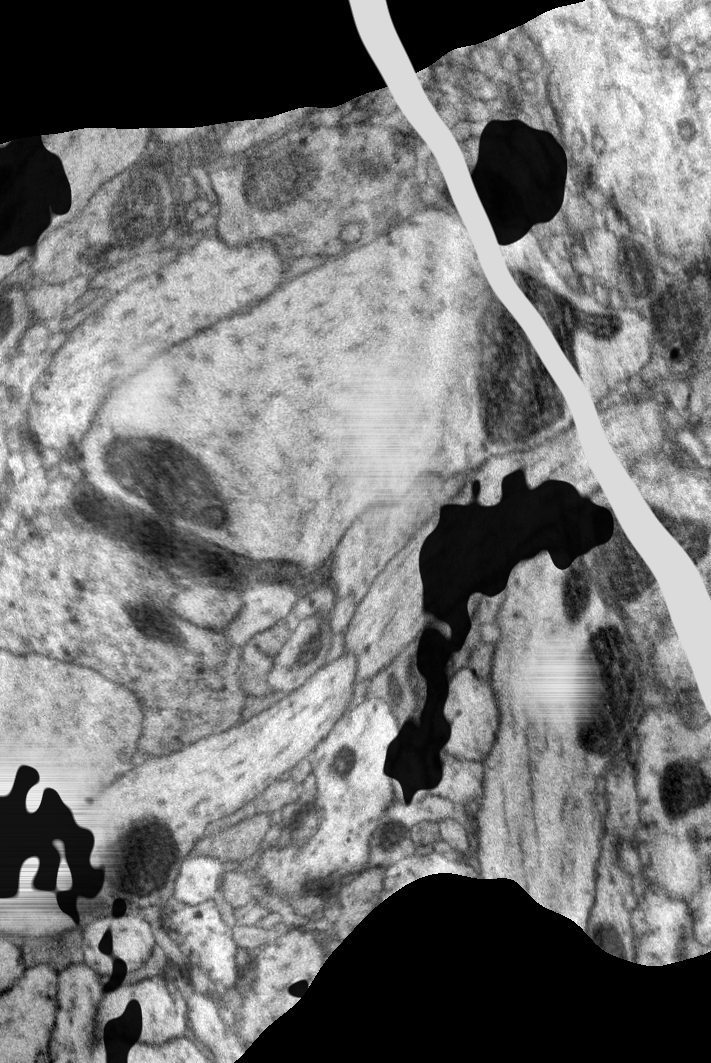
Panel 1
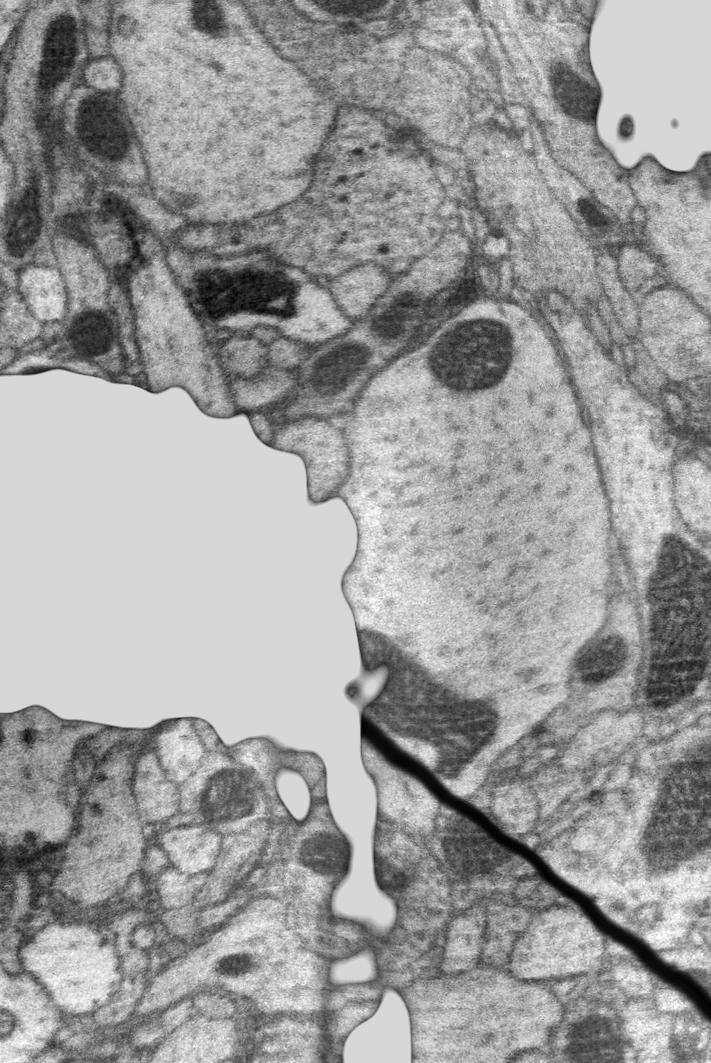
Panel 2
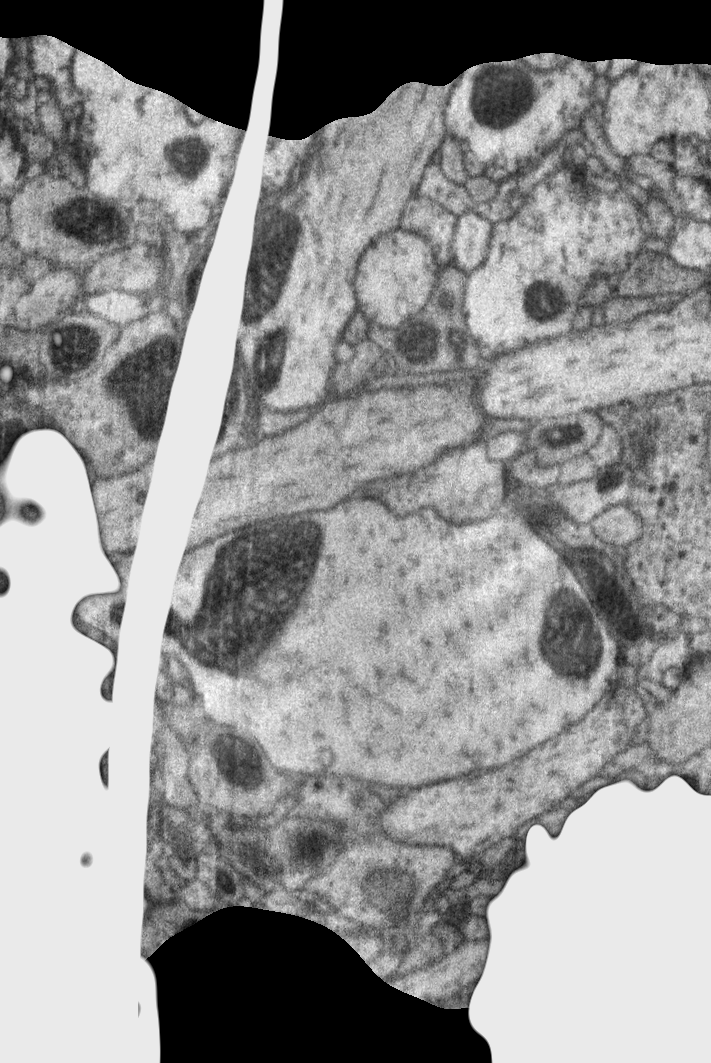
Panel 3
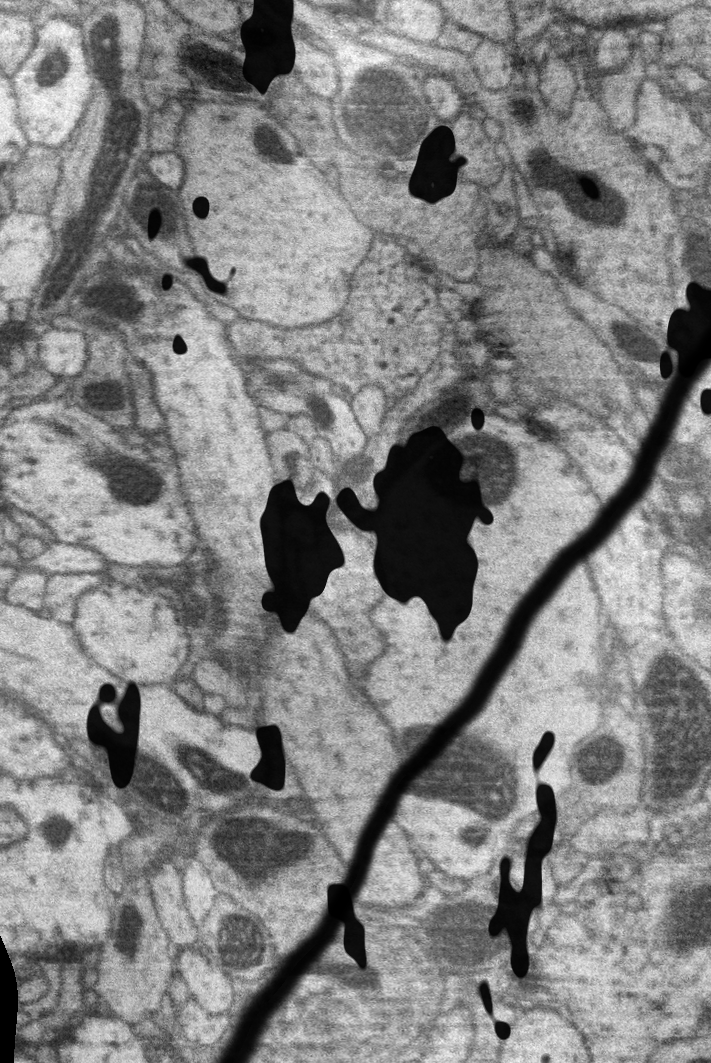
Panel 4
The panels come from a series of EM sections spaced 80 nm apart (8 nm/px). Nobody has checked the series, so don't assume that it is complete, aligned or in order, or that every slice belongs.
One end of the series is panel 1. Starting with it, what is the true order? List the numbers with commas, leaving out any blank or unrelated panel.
1, 3, 4, 2

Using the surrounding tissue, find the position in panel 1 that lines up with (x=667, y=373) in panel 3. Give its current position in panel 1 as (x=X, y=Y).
(x=201, y=761)

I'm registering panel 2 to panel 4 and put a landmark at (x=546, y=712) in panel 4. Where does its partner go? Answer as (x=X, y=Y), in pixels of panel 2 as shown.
(x=545, y=630)

